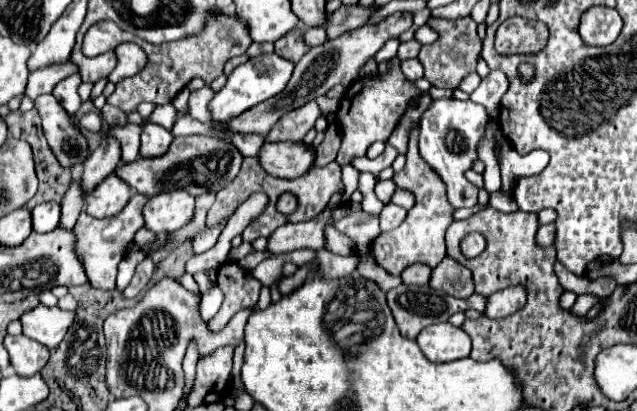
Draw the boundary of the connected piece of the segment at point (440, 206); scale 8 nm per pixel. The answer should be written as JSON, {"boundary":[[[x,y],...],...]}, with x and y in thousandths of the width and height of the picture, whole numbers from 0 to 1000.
{"boundary":[[[653,299],[650,319],[644,324],[637,401],[634,401],[631,421],[625,421],[625,431],[619,431],[619,445],[628,460],[641,460],[644,470],[650,470],[653,494],[641,513],[641,523],[628,552],[622,552],[619,562],[600,567],[590,582],[590,591],[584,596],[590,640],[597,650],[603,650],[612,669],[628,669],[641,645],[650,645],[650,640],[666,640],[666,645],[684,650],[700,625],[697,572],[700,572],[700,557],[706,552],[706,543],[713,538],[713,528],[710,528],[713,504],[700,484],[700,445],[691,436],[691,426],[678,406],[672,406],[672,397],[666,397],[666,387],[656,372],[656,314],[659,314],[659,299]]]}

